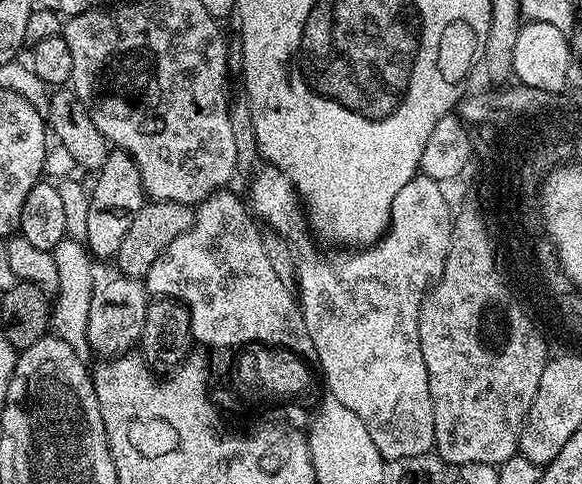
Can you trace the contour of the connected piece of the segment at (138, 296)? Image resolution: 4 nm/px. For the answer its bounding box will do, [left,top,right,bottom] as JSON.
[86,278,150,360]

